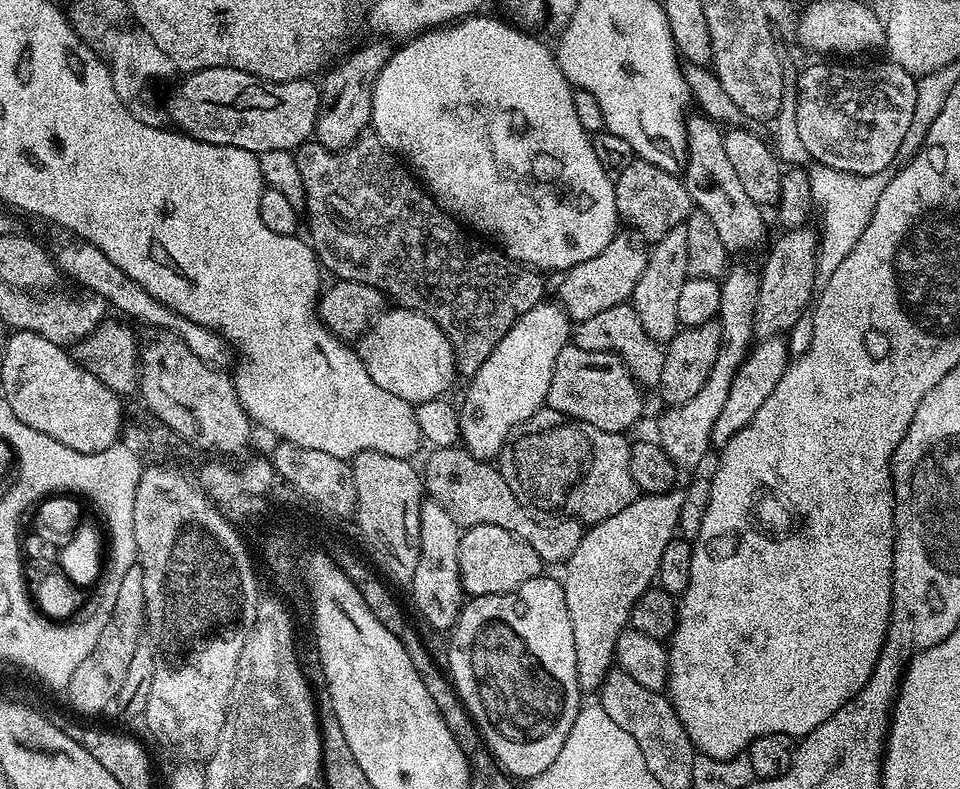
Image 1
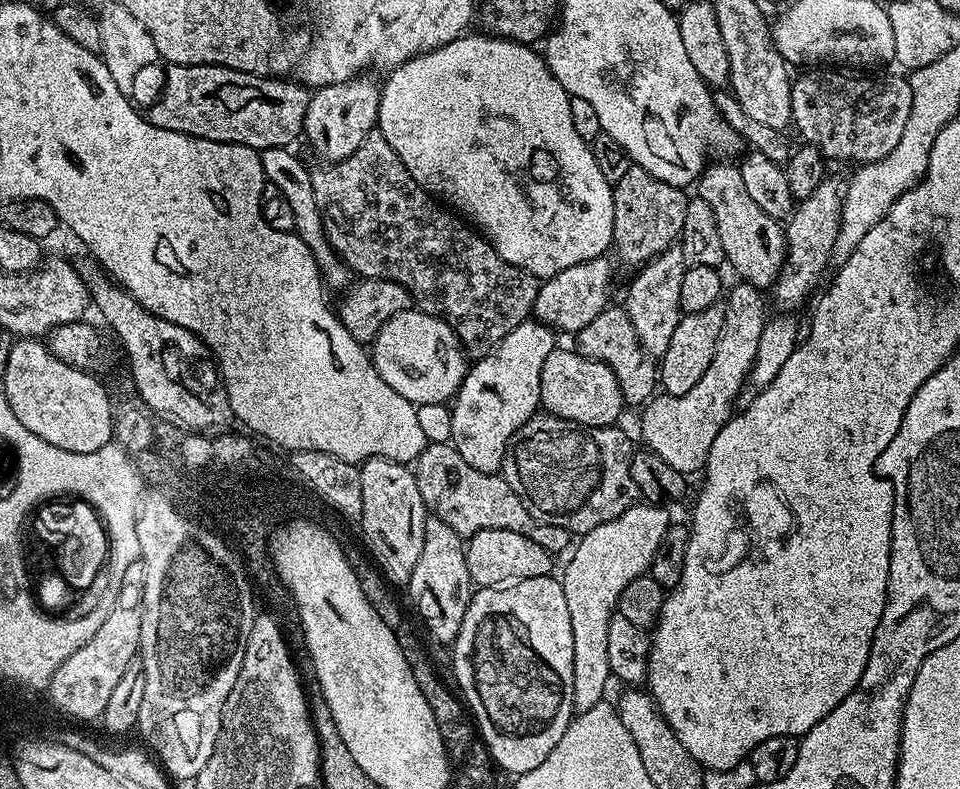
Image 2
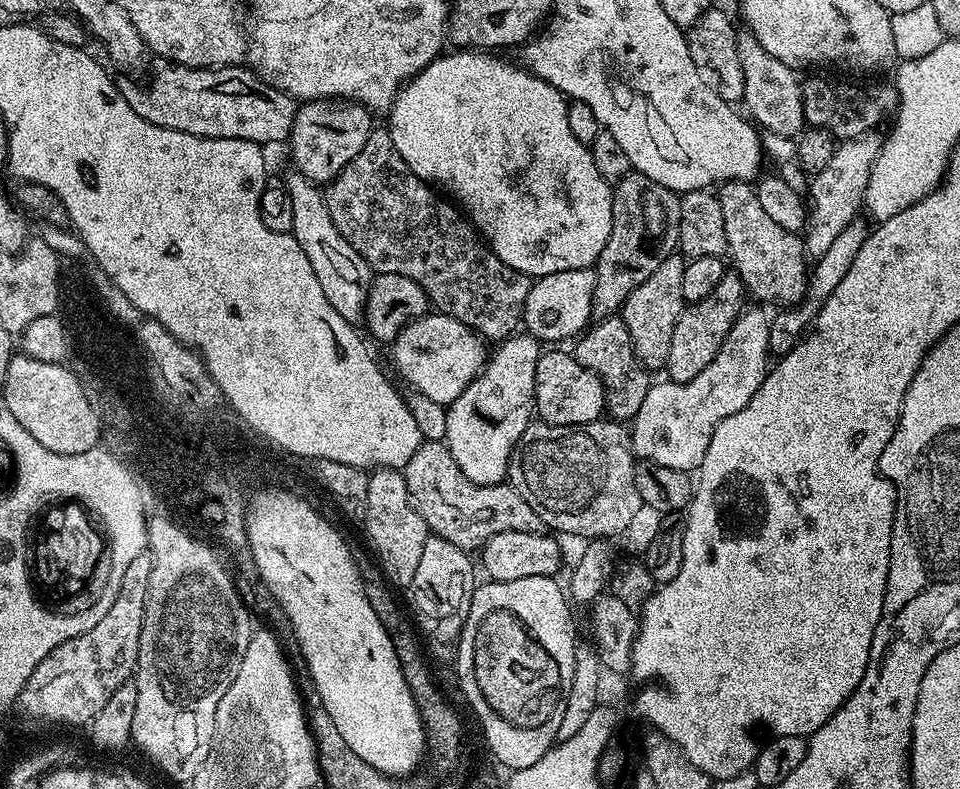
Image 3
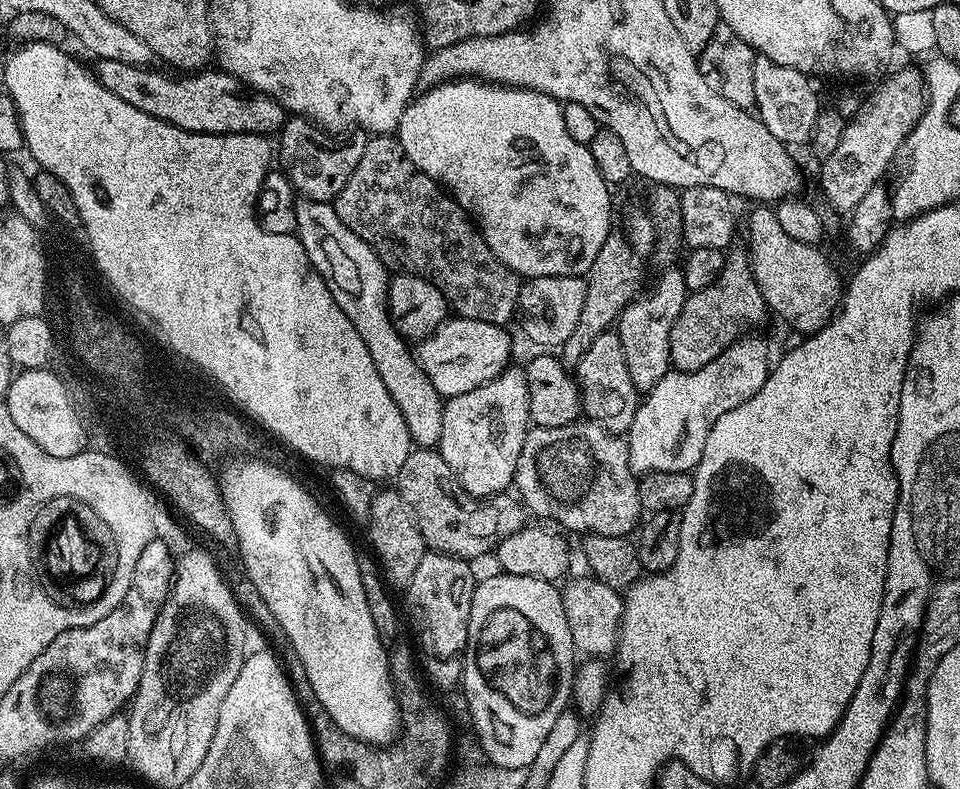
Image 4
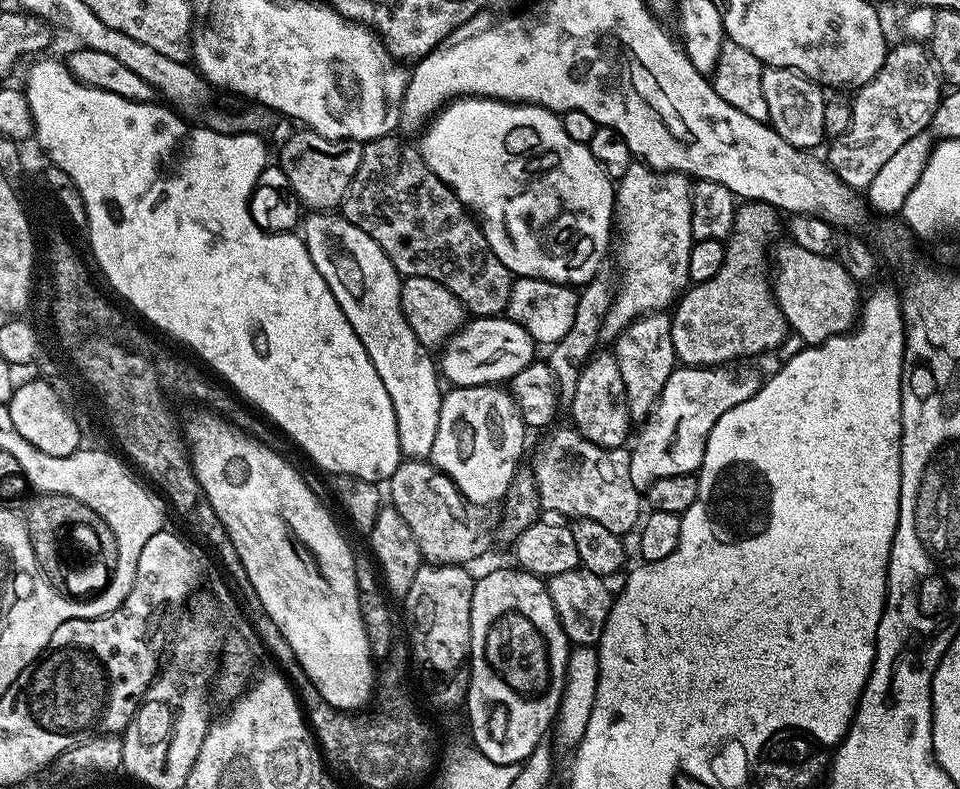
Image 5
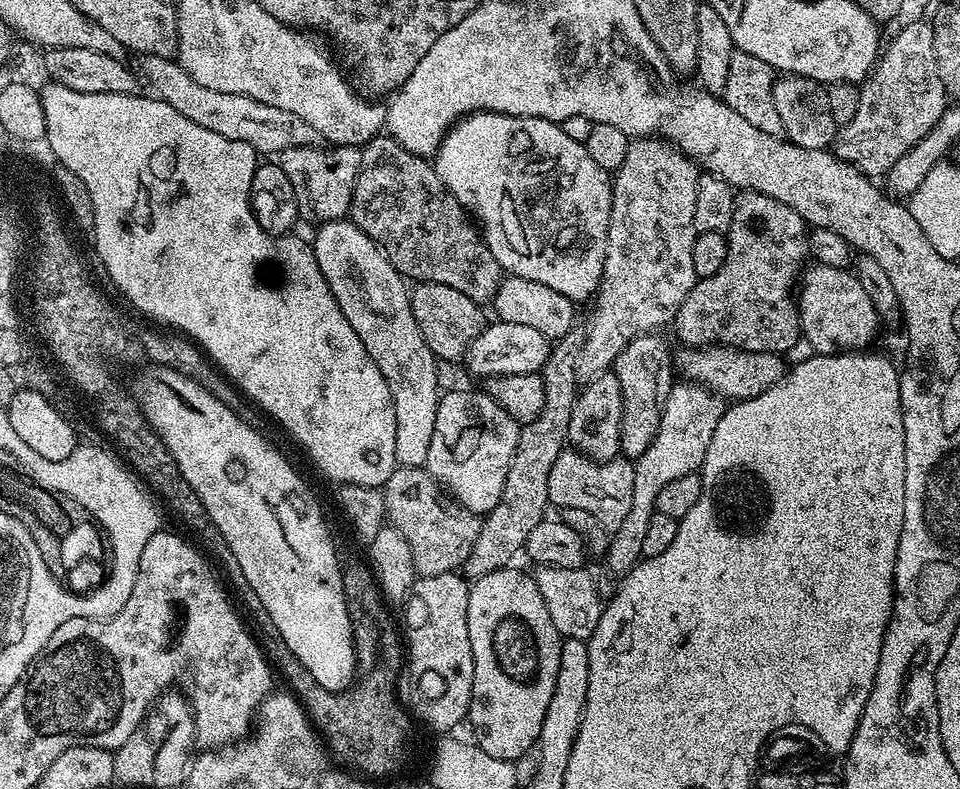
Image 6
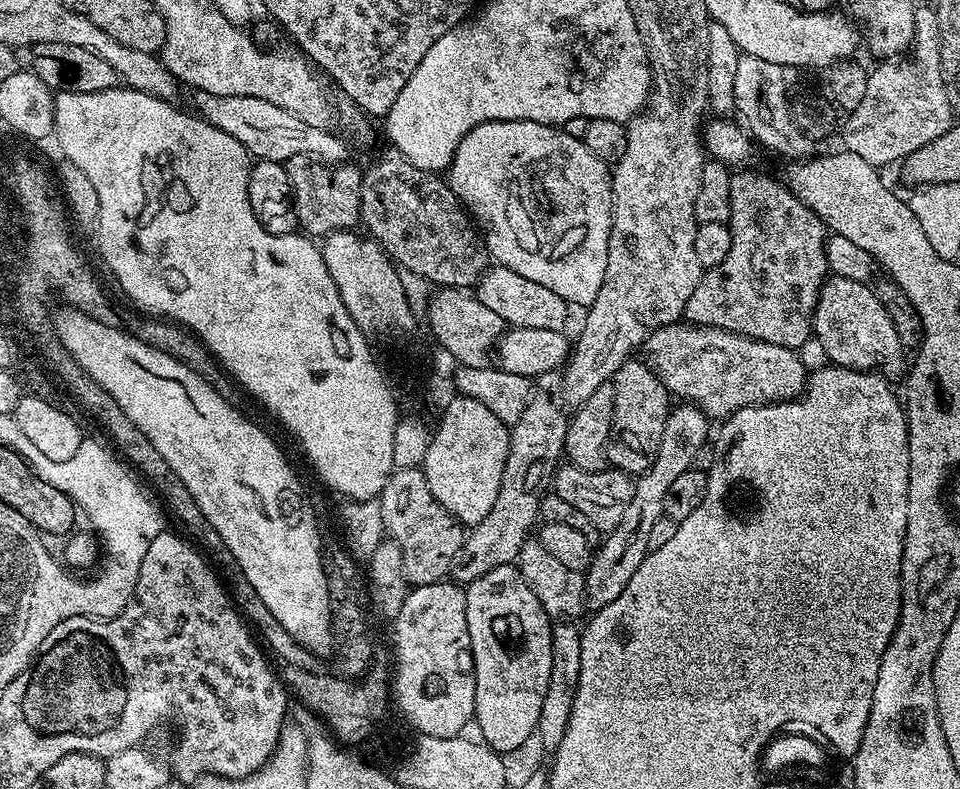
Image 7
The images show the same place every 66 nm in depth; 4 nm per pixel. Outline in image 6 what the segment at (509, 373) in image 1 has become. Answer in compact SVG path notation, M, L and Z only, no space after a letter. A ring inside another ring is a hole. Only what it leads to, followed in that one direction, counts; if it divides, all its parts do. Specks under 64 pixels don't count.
M464 388L457 392L445 391L434 418L430 454L426 454L428 472L447 489L459 507L487 514L498 506L498 498L502 498L506 470L510 470L510 462L516 453L520 429L521 425L510 418L510 414L506 414L506 410L502 410L502 406L498 406L487 392L467 392Z

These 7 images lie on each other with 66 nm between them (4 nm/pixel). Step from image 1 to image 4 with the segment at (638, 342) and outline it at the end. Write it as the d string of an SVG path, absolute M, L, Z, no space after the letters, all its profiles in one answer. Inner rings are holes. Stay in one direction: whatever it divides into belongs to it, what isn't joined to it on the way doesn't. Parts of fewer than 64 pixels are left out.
M615 330L598 334L590 350L574 366L574 375L580 386L580 406L583 415L593 424L601 424L608 432L626 434L634 422L636 407L640 405L641 393L636 391L626 368L626 354L622 354L620 335Z

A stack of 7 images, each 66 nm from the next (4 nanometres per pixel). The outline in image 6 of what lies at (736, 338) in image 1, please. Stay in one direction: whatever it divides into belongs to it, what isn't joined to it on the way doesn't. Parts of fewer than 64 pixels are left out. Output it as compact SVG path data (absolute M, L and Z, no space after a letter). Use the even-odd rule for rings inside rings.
M673 383L670 398L662 410L662 422L654 442L650 442L648 449L634 460L634 498L630 498L630 514L626 514L622 526L611 533L608 548L602 557L602 563L608 567L610 575L616 576L615 578L623 578L635 564L640 563L644 556L642 541L646 539L646 526L657 511L656 499L662 486L667 486L670 482L674 482L674 478L682 478L691 472L699 473L703 468L706 450L710 450L710 438L714 438L714 430L722 418L725 407L725 401L717 393L708 391L701 384Z

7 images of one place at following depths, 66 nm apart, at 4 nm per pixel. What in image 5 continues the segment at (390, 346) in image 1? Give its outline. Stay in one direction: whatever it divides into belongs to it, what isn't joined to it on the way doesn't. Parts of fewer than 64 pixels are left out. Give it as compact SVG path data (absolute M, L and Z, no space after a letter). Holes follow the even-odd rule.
M507 315L477 316L469 319L443 345L439 353L441 356L438 356L438 371L453 388L473 388L483 384L500 386L511 382L518 370L526 370L526 366L530 366L537 359L536 351L538 345L531 334L522 330L518 322L508 319Z

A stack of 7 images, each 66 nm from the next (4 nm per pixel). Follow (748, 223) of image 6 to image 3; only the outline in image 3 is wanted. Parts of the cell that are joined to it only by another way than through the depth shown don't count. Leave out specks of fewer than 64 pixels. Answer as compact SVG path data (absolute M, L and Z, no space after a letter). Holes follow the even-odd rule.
M725 274L722 282L718 282L718 286L714 286L714 290L706 294L706 298L702 298L697 304L688 304L674 326L674 338L670 338L667 379L676 384L685 384L690 382L690 378L698 378L698 374L706 370L706 366L718 354L722 342L730 334L734 322L745 307L746 289L740 277L735 274Z

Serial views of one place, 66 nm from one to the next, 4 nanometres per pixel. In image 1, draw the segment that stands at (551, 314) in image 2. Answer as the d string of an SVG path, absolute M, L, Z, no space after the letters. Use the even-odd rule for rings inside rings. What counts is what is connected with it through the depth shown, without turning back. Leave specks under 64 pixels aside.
M628 230L617 231L616 237L610 246L606 246L606 250L602 250L602 254L594 254L594 258L586 258L586 262L563 273L559 277L558 300L566 309L568 319L579 322L602 310L610 310L610 306L631 301L634 286L638 284L638 278L642 278L642 270L646 270L648 261L648 252L643 246L645 247L639 235Z

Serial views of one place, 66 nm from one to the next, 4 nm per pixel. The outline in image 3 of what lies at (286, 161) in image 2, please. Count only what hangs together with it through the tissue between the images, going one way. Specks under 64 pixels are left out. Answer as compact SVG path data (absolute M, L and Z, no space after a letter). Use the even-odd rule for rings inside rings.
M289 170L282 177L282 183L286 194L290 194L290 206L294 206L292 237L298 246L302 246L306 258L310 258L310 266L314 266L314 274L318 274L318 283L322 286L322 294L326 294L326 302L330 302L342 318L359 321L368 301L368 291L372 289L372 267L350 242L346 242L346 238L342 238L342 234L338 234L338 226L334 226L334 218L330 218L325 193L317 185L295 170Z

